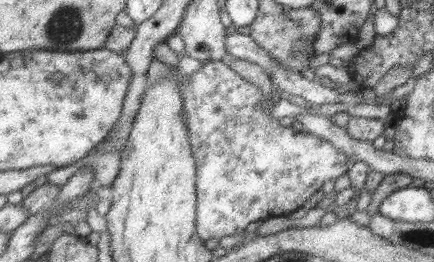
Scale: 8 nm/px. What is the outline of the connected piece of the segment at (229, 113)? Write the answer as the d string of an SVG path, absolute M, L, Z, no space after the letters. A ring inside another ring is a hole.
M223 60L208 61L203 64L201 70L192 73L189 77L189 81L183 85L184 109L188 128L190 129L190 141L192 142L192 150L194 151L195 160L198 163L198 218L196 223L198 225L198 233L204 239L223 239L227 235L235 235L245 231L253 221L268 220L273 217L287 216L300 209L301 205L305 205L305 201L309 201L309 197L313 197L315 191L319 191L319 187L323 185L323 181L336 180L337 177L344 175L346 169L345 155L333 144L329 144L326 140L321 140L317 136L310 135L307 132L297 133L295 129L291 129L291 126L285 127L281 125L279 119L271 117L271 111L273 111L273 105L275 101L269 96L265 96L265 92L261 90L259 84L251 83L247 78L239 75L238 71L233 70L231 66L228 66ZM269 101L269 107L263 109L263 105Z

